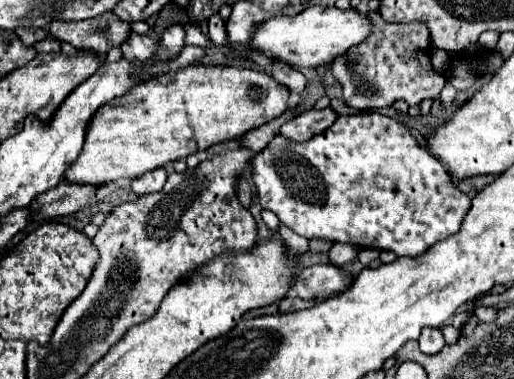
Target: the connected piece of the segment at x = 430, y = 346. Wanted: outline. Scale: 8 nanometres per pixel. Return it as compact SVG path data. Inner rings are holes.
M422 329L418 344L420 349L422 349L422 353L428 353L428 355L438 353L446 345L440 329Z

